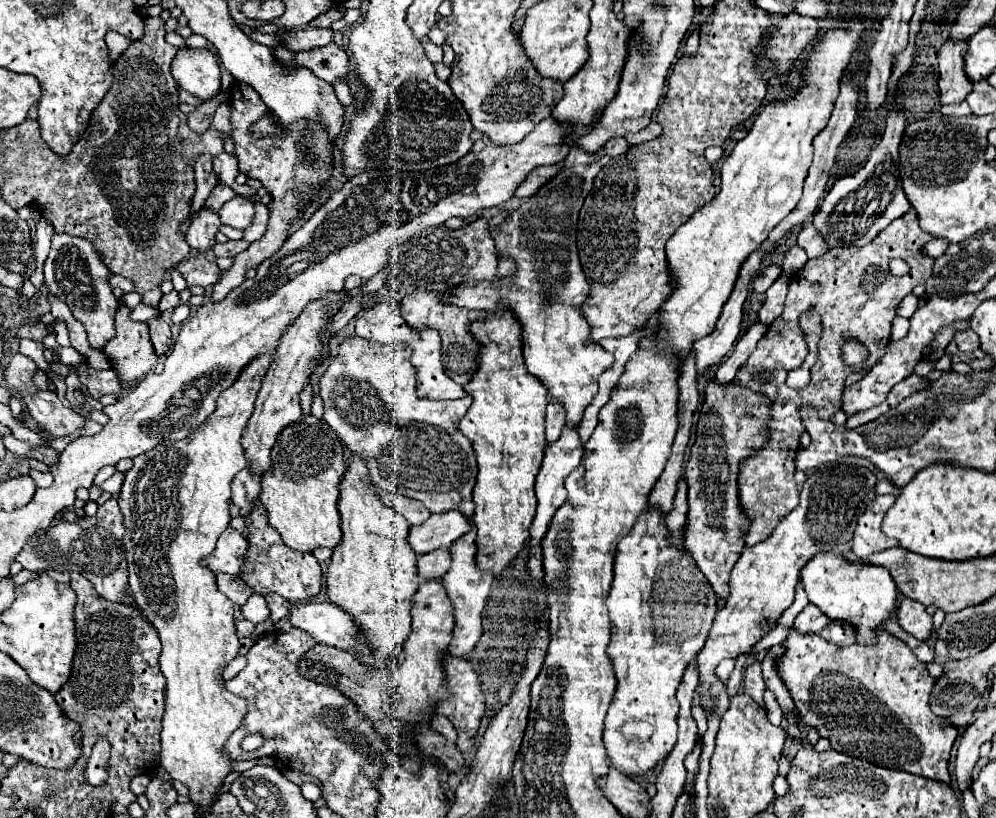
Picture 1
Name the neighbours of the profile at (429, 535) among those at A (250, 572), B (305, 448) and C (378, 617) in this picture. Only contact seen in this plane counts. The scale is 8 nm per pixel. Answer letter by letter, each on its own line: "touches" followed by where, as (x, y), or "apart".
A: apart
B: apart
C: touches (409, 543)

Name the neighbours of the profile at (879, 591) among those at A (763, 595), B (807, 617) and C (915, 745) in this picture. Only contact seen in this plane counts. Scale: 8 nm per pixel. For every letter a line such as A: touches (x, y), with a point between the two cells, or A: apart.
A: touches (811, 559)
B: touches (821, 610)
C: touches (874, 639)

